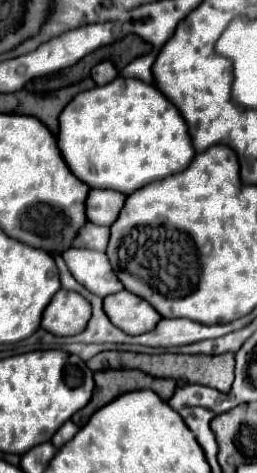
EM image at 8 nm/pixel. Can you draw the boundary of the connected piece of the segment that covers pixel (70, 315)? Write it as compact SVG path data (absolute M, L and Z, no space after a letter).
M60 289L42 315L42 327L54 335L76 335L84 329L90 317L90 305L80 297L80 293L72 293Z

